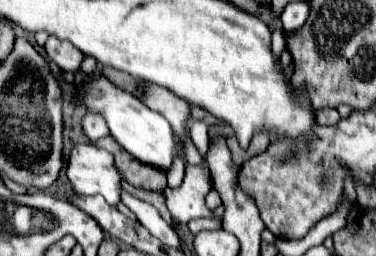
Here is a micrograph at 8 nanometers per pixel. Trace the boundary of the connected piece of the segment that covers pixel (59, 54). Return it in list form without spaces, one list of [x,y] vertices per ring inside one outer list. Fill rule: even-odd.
[[[57,37],[47,39],[45,51],[53,63],[57,63],[61,69],[71,71],[71,73],[75,73],[83,61],[83,53],[79,53],[75,45],[71,45],[69,41],[59,41]]]

